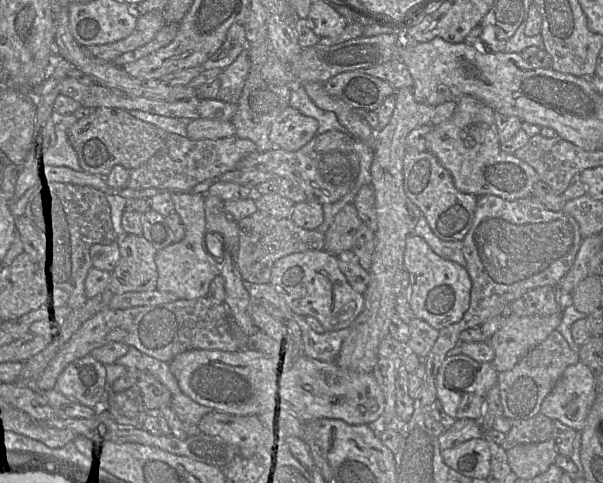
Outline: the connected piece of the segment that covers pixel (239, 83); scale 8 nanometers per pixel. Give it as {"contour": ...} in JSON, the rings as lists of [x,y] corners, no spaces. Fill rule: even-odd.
{"contour":[[[244,50],[218,77],[221,86],[217,99],[237,104],[249,70],[250,59],[248,51]]]}

